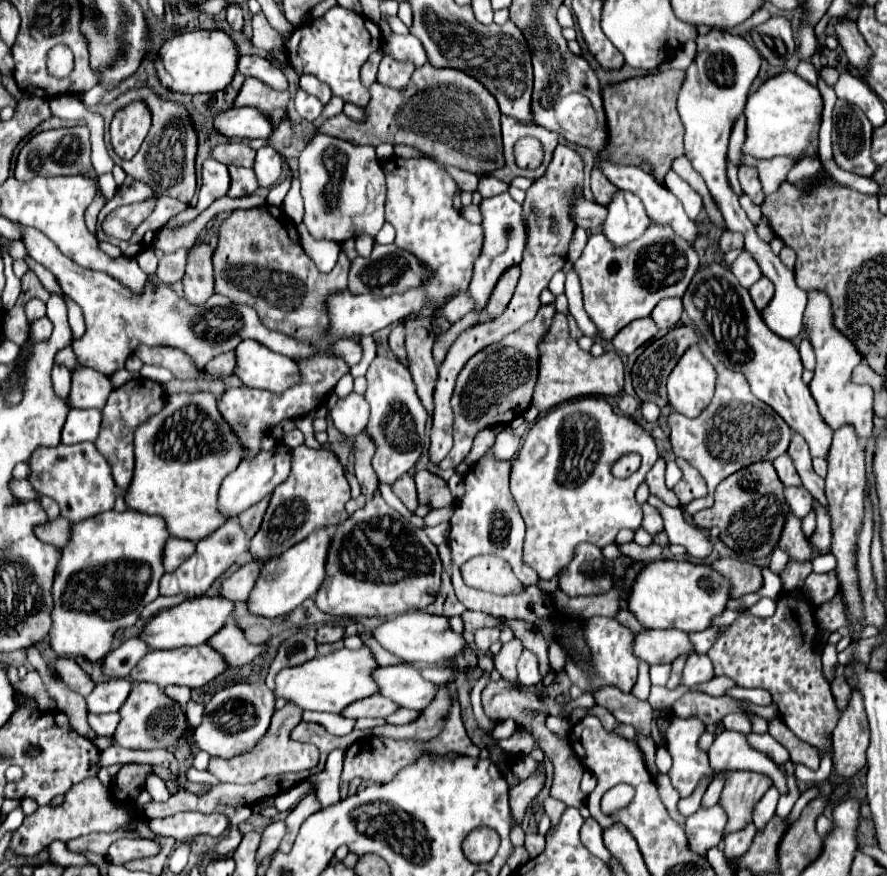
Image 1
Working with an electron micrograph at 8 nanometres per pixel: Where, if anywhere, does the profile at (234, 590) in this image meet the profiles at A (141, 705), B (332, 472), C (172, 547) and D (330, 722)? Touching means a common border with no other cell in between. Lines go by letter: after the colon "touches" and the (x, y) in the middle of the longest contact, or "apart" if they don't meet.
A: apart
B: touches (256, 559)
C: apart
D: apart

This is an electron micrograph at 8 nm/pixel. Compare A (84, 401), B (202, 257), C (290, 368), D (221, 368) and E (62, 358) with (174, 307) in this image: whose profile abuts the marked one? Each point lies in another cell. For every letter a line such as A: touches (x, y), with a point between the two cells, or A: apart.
A: touches (94, 369)
B: touches (198, 304)
C: touches (266, 346)
D: touches (215, 357)
E: touches (74, 355)

